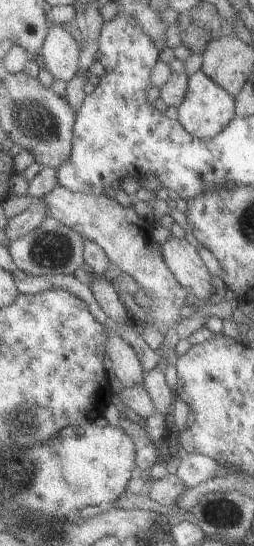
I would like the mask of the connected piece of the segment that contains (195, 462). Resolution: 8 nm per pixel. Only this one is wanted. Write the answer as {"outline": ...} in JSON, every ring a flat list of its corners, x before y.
{"outline":[[182,449,174,451,174,455,179,458,174,475,183,483,184,489,212,479,217,474,218,464,212,458]]}

